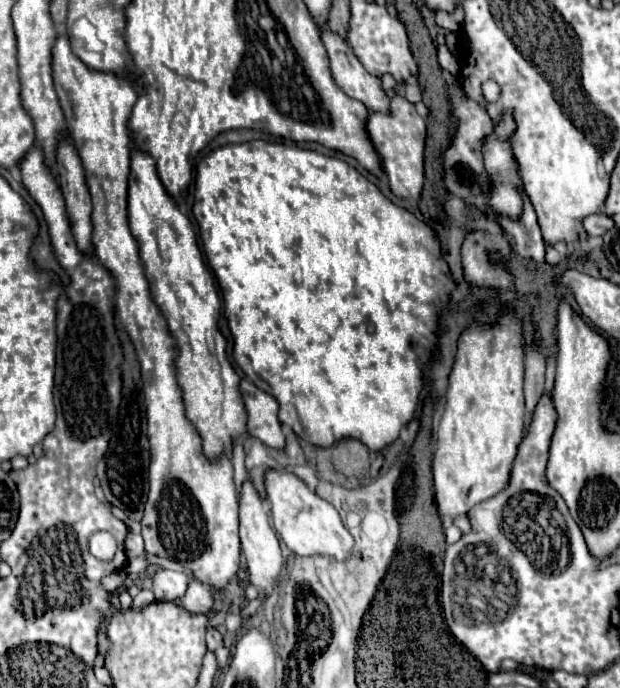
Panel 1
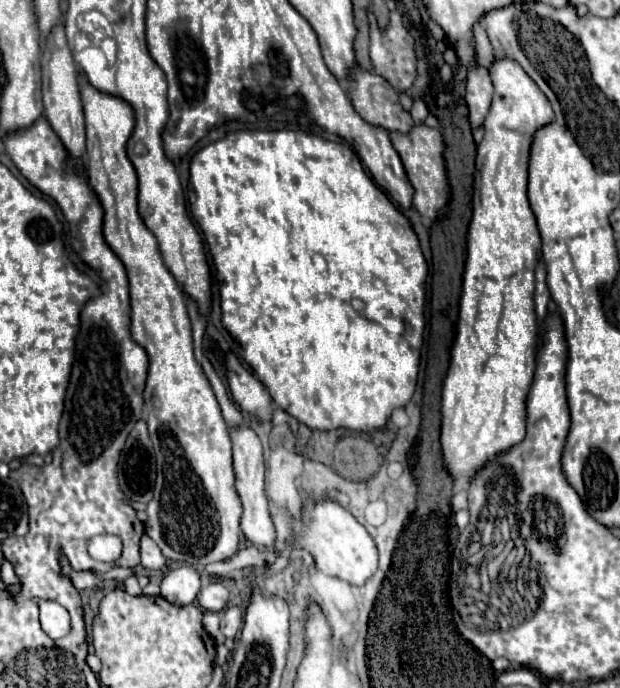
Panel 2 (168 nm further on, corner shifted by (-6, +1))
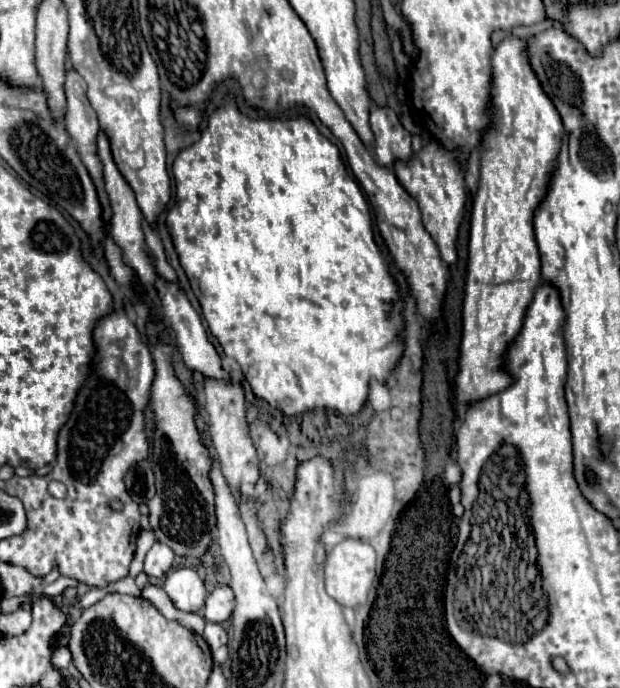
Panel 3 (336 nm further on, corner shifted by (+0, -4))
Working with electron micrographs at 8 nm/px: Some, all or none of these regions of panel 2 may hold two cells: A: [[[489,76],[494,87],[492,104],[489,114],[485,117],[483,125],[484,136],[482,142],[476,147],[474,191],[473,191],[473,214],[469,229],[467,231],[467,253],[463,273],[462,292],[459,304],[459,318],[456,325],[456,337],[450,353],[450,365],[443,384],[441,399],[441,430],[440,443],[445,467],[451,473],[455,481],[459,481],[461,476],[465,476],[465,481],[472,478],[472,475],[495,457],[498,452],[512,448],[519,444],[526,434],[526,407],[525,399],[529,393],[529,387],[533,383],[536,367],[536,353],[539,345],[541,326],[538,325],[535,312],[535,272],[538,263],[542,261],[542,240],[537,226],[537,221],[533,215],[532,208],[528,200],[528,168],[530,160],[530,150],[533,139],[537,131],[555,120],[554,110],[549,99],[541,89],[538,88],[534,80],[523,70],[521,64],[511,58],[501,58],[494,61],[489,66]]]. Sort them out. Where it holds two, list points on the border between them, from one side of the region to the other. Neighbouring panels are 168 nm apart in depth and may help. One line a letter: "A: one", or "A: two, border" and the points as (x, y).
A: one

